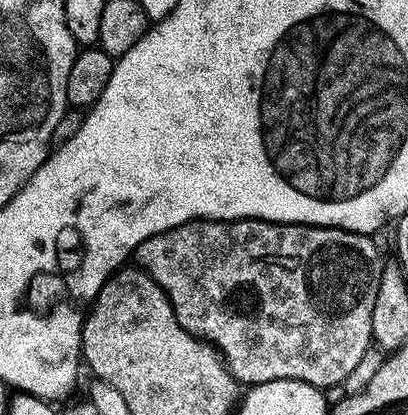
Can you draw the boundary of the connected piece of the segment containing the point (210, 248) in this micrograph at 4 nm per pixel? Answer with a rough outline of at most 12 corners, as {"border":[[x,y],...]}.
{"border":[[195,220],[135,259],[236,383],[339,389],[385,257]]}

